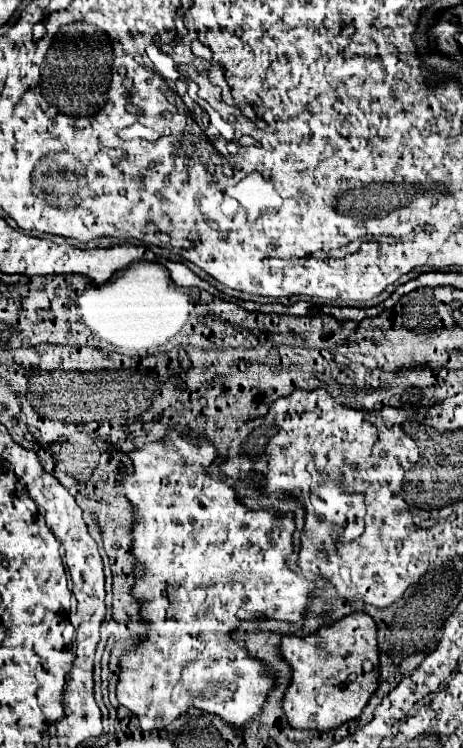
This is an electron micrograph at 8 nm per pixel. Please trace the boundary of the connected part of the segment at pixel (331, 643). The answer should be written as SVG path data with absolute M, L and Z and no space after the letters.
M363 611L347 615L303 639L287 635L281 641L281 651L293 667L293 679L285 693L283 709L295 729L329 731L345 721L357 719L379 687L377 625Z

